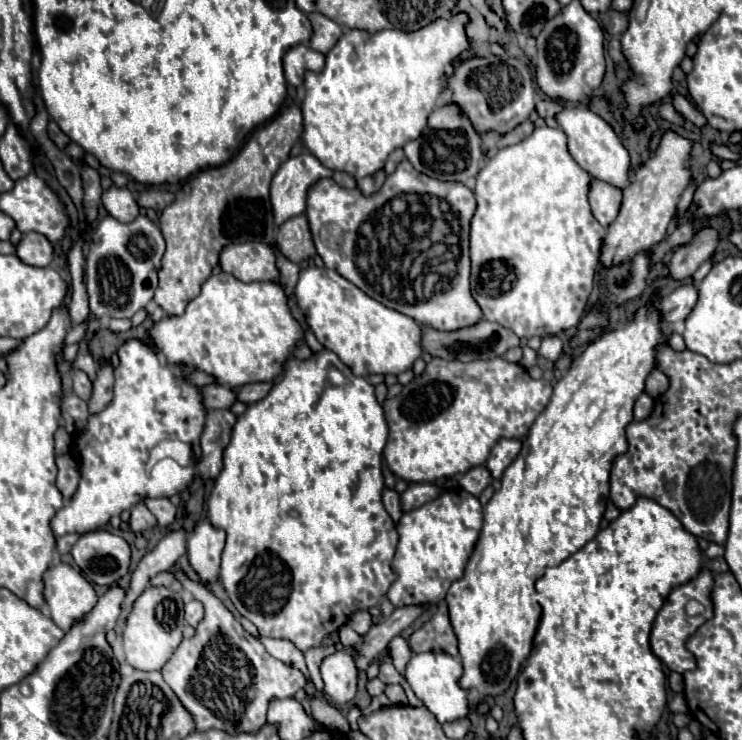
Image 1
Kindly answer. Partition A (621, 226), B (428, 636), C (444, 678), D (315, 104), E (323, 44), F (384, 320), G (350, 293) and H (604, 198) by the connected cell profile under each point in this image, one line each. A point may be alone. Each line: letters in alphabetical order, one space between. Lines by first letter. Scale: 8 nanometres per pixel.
A
B
C
D
E
F G
H

